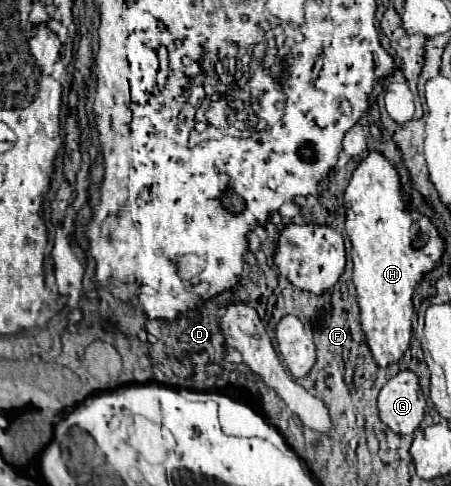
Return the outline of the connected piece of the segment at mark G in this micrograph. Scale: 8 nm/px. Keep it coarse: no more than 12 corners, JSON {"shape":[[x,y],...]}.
{"shape":[[404,369],[378,395],[380,419],[398,435],[414,433],[426,399]]}

